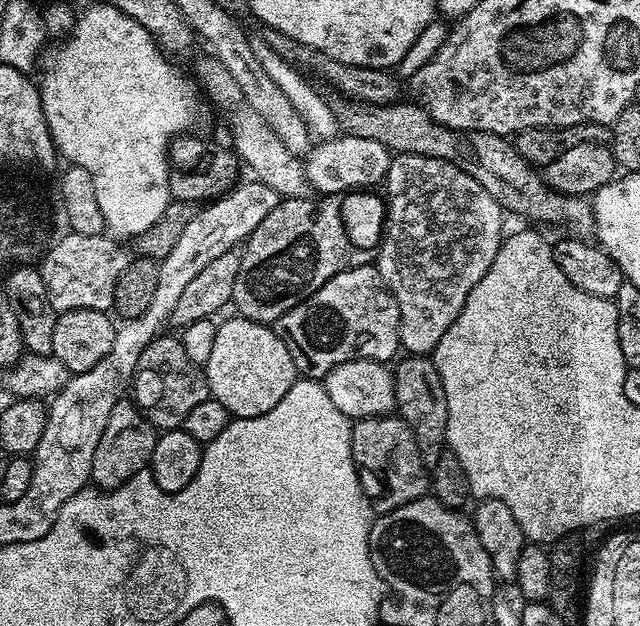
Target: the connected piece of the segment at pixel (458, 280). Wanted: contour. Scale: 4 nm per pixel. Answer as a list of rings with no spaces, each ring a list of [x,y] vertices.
[[[423,154],[394,155],[384,188],[389,195],[389,209],[383,212],[383,235],[375,266],[399,306],[401,348],[414,356],[429,356],[451,328],[451,322],[459,318],[471,290],[475,290],[483,274],[491,270],[491,262],[495,262],[503,239],[503,210],[471,174],[451,162]]]

